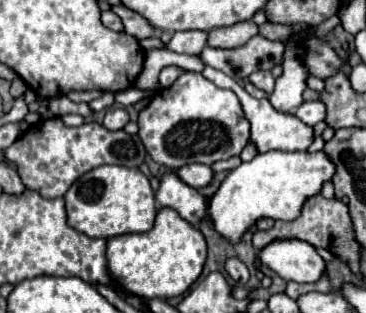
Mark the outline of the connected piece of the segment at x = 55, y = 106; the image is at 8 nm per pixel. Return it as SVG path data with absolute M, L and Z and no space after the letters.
M65 95L51 99L51 101L49 101L49 111L51 111L55 117L65 115L65 113L79 113L79 115L83 115L85 119L89 119L91 113L93 113L87 103L73 103L73 101L69 101Z

